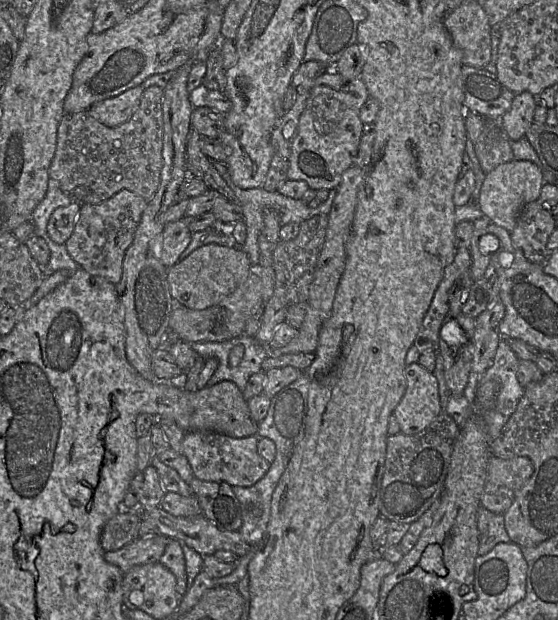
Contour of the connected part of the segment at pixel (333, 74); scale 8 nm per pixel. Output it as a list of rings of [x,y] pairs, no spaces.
[[[333,69],[317,77],[299,117],[287,172],[289,180],[303,180],[316,191],[337,189],[344,171],[354,164],[358,154],[364,125],[359,113],[369,97],[361,78],[346,80]]]

